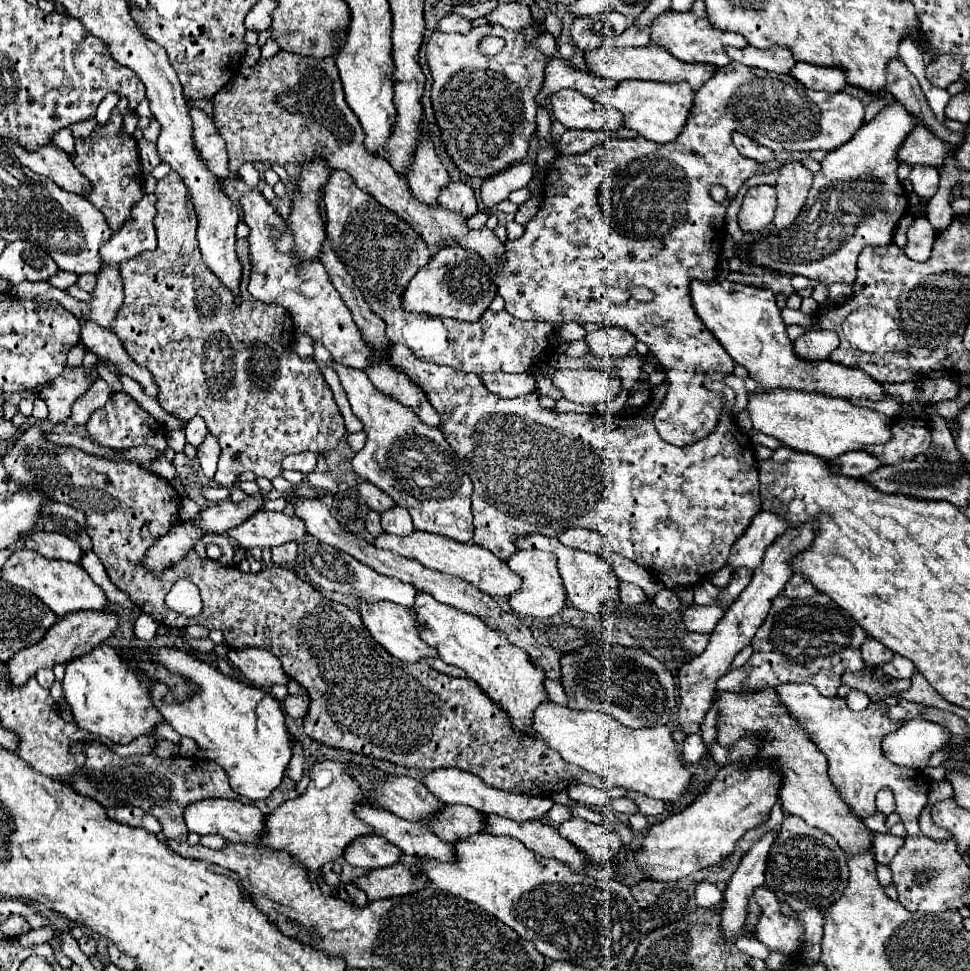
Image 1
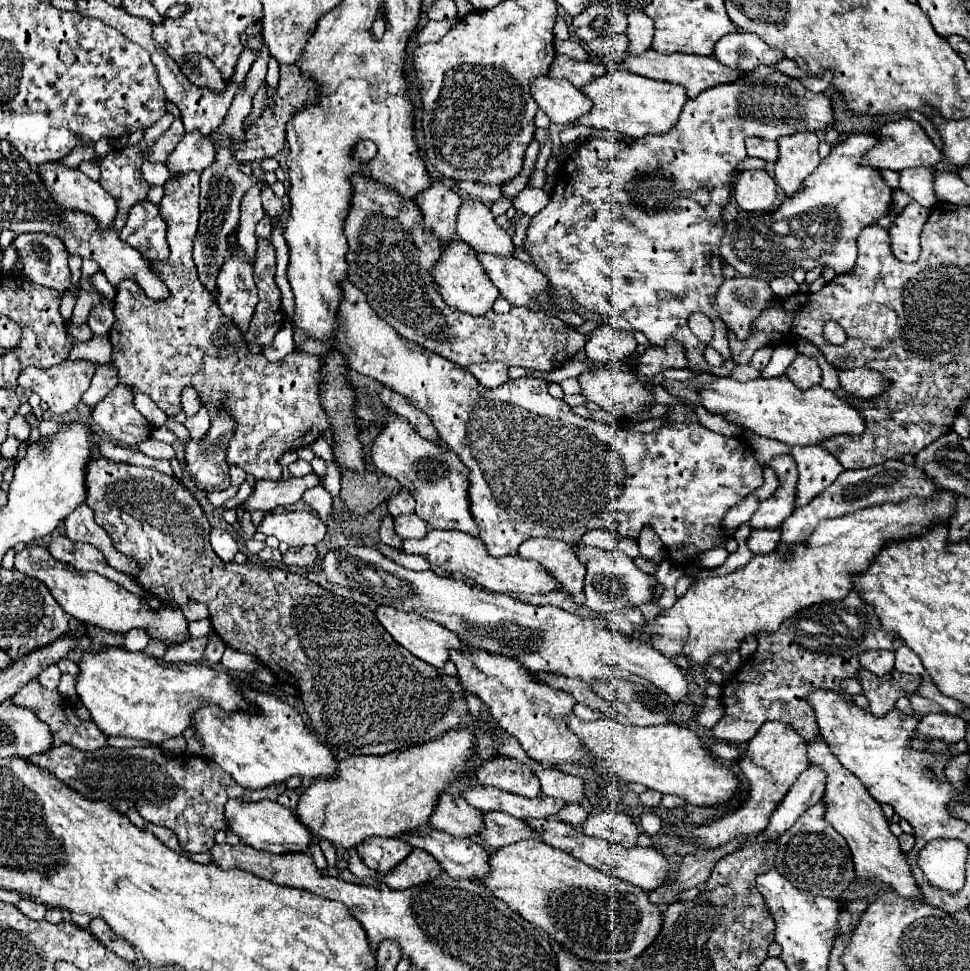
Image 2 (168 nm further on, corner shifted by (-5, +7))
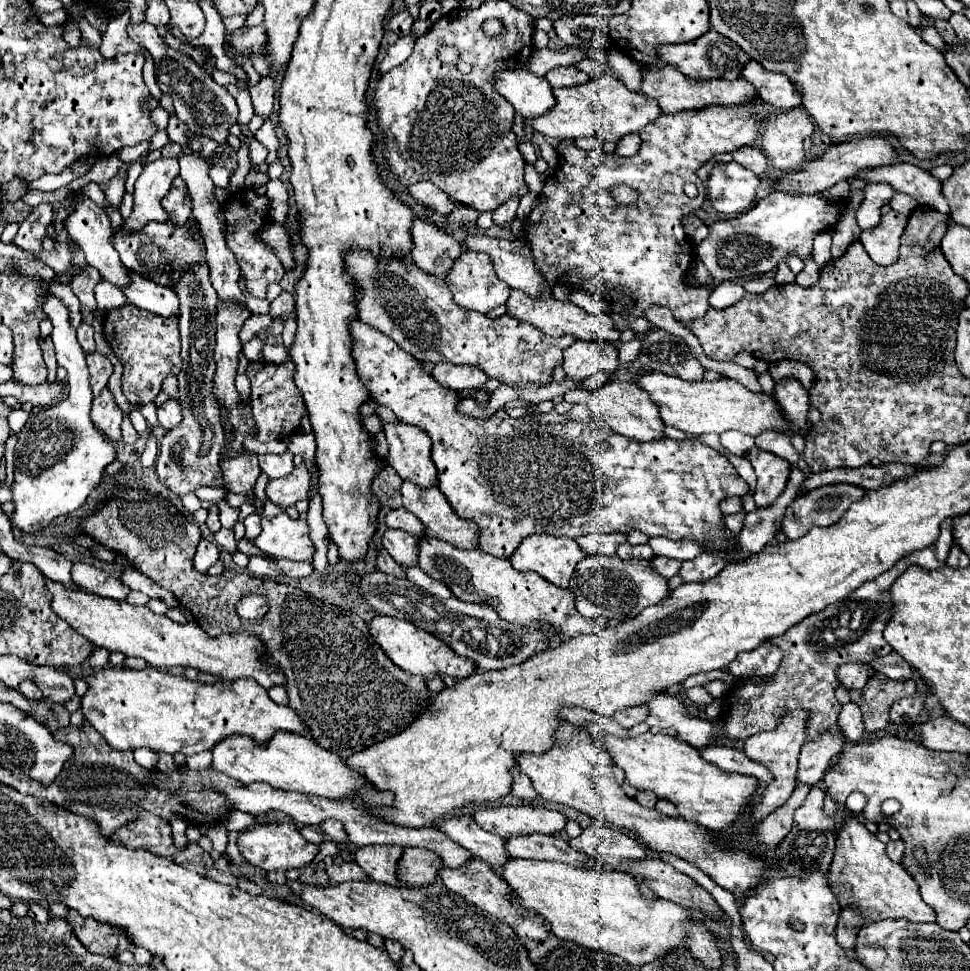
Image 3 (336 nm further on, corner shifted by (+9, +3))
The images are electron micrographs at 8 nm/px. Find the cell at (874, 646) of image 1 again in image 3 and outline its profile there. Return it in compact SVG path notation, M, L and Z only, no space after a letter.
M850 662L838 668L838 680L844 688L864 688L866 680L874 674L872 666L866 662Z

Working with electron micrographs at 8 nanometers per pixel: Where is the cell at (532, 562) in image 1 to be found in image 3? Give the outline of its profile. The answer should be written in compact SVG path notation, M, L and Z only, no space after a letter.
M534 534L522 540L510 562L516 570L534 570L548 582L568 588L568 580L584 556L572 538Z

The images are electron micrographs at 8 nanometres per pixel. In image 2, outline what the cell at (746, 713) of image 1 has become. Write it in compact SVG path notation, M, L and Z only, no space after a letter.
M822 736L816 742L808 744L808 758L812 764L820 764L826 770L826 792L824 792L824 802L826 802L826 816L828 824L834 826L848 842L848 848L852 852L852 862L856 870L856 880L868 880L872 886L860 888L858 882L852 884L852 890L856 892L856 900L862 898L872 898L880 890L892 890L902 898L908 900L922 900L924 894L920 892L912 868L906 860L906 854L900 850L898 838L890 832L890 824L882 814L880 804L876 804L870 794L862 788L862 784L852 776L838 760L832 756L830 748L822 742Z

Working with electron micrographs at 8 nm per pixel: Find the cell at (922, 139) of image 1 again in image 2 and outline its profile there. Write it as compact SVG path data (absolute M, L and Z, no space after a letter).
M902 118L898 122L890 122L886 126L882 126L876 132L878 142L874 144L874 148L870 148L864 158L862 158L862 166L870 166L870 168L888 168L894 172L900 172L904 168L914 168L914 166L936 166L938 160L942 158L940 150L930 142L930 138L926 136L926 132L922 130L920 124L916 124L914 120Z

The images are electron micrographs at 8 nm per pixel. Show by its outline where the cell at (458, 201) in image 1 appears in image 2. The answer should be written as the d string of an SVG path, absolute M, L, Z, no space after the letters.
M464 200L458 216L458 236L478 252L496 256L516 256L510 234L494 222L494 214L478 200Z

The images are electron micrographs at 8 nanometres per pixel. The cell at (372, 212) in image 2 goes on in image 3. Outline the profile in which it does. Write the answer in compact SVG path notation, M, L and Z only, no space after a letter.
M358 248L346 252L346 272L350 272L354 286L358 286L358 318L390 336L402 350L424 364L470 364L482 368L502 384L544 384L552 378L554 366L562 364L564 348L572 344L572 338L546 336L532 324L508 314L492 320L456 306L444 280L422 272L410 258L378 260L374 252L362 252Z

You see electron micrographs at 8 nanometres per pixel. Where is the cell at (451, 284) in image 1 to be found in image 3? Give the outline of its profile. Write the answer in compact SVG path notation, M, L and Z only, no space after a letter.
M462 252L458 256L458 260L454 260L454 268L450 268L450 272L446 274L446 284L452 290L454 302L460 308L476 310L482 314L486 314L490 308L504 304L506 298L510 296L510 286L496 276L490 258L486 254L478 254L478 252Z

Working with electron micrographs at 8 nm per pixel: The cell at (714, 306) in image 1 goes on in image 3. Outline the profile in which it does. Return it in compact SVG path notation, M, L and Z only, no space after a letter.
M722 282L722 284L718 284L718 286L712 290L708 302L710 302L712 308L722 310L722 308L726 308L726 306L734 306L738 300L742 300L742 296L746 296L746 290L744 290L740 284Z

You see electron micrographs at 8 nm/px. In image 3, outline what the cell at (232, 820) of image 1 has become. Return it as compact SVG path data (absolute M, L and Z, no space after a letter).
M266 822L266 824L254 826L250 830L244 830L238 836L238 848L248 864L252 864L260 870L266 870L266 872L302 868L302 866L310 864L314 860L314 856L318 854L318 846L304 840L304 836L298 832L294 822L284 822L284 824Z

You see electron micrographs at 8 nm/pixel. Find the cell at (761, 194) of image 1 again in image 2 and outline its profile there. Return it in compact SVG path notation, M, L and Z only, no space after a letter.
M742 170L734 178L734 200L746 212L774 210L776 182L766 170Z

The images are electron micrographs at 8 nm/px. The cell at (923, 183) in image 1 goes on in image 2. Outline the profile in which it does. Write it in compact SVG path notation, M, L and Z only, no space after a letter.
M908 168L900 172L898 188L904 190L918 204L932 208L936 204L936 196L932 192L932 170L934 168Z

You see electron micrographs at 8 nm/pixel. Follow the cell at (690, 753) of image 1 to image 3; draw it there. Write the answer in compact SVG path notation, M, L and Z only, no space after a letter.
M712 744L712 746L706 746L706 748L698 750L698 752L700 752L702 758L706 758L706 762L710 762L710 764L722 768L722 770L728 770L728 772L732 770L732 772L738 772L738 774L754 776L762 784L768 784L772 780L772 774L768 770L764 770L762 764L746 760L746 756L744 756L742 750Z

